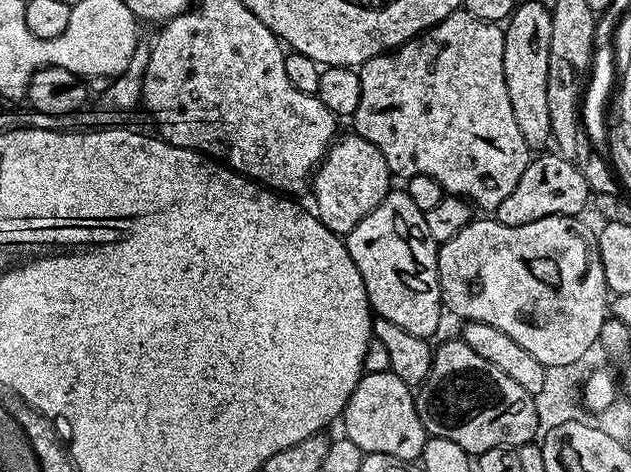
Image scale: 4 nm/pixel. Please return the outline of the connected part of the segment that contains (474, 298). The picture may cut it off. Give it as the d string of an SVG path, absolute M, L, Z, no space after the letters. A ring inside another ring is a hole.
M553 215L552 217L540 217L540 221L532 221L528 225L519 227L509 227L499 223L497 218L490 219L475 218L456 237L452 237L446 243L441 244L438 248L438 280L442 290L442 302L445 310L454 315L459 315L459 320L469 321L472 323L487 323L500 333L508 333L516 345L524 345L536 361L540 361L545 367L569 365L578 357L587 352L588 345L598 339L600 327L608 318L608 288L606 278L604 277L604 265L600 261L600 249L598 248L598 236L595 228L590 228L588 224L581 223L581 218L573 215Z

